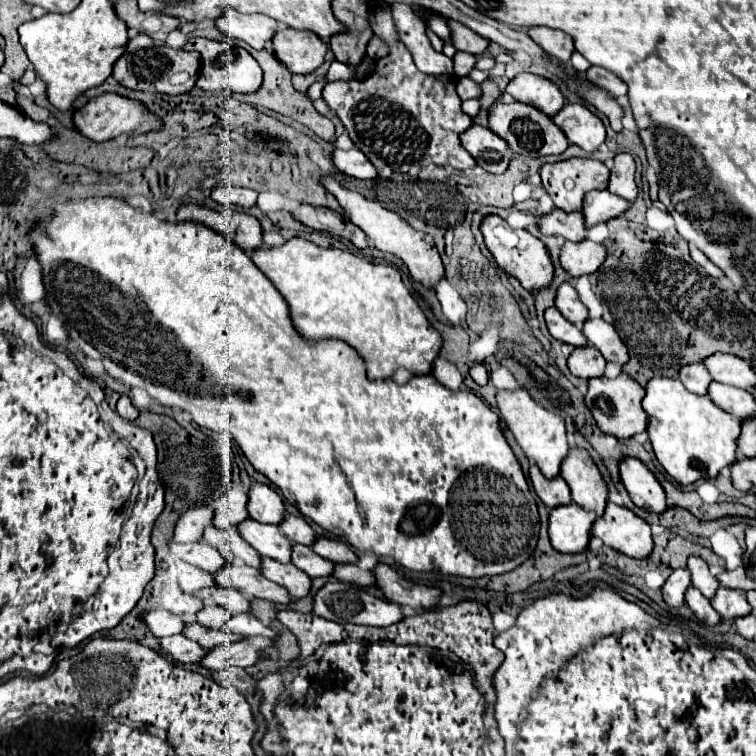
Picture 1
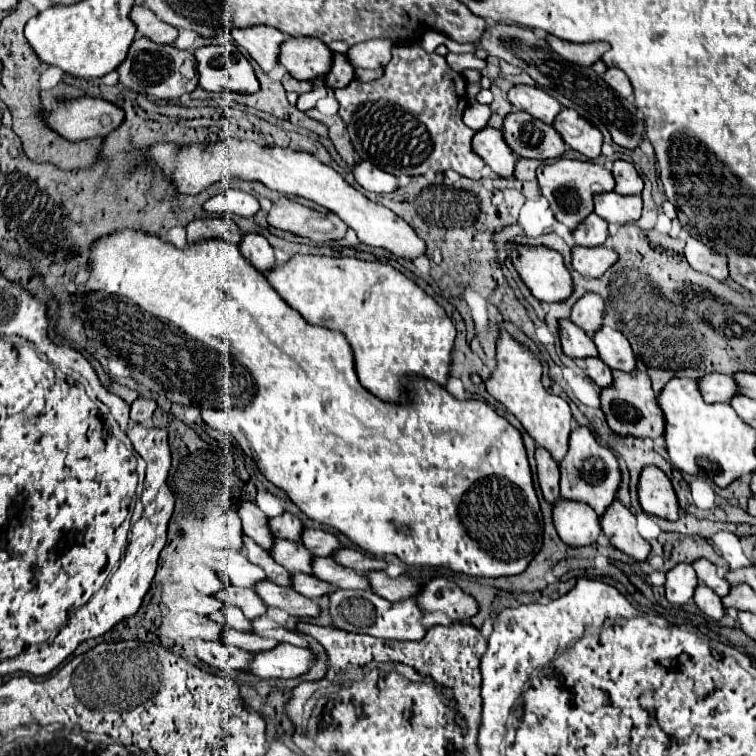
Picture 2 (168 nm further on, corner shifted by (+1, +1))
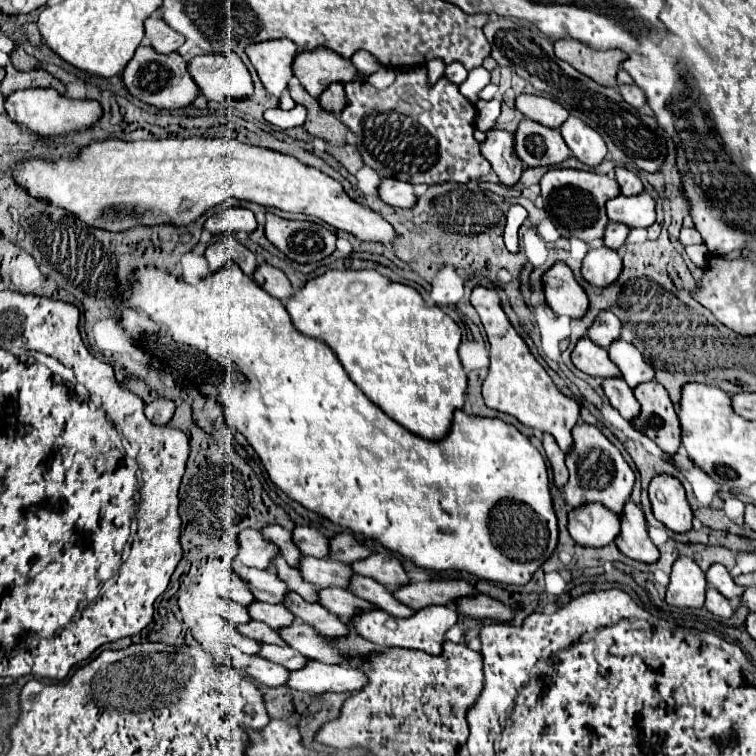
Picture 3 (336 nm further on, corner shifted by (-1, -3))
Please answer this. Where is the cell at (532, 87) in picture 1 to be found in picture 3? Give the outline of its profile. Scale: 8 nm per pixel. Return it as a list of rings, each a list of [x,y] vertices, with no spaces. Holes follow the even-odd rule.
[[[526,93],[516,97],[516,109],[524,117],[538,121],[550,129],[558,129],[570,115],[560,103],[542,95],[526,95]]]

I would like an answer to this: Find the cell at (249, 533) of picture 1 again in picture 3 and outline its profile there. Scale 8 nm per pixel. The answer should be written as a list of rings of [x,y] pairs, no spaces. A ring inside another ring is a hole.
[[[306,555],[300,557],[298,571],[306,581],[310,581],[318,589],[348,587],[348,579],[352,575],[350,565],[332,561],[328,557],[318,559],[318,557],[306,557]]]

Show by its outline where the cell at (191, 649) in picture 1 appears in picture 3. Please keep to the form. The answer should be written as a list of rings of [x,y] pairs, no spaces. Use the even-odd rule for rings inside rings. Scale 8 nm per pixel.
[[[230,649],[230,661],[234,669],[244,671],[246,677],[254,679],[260,685],[280,687],[286,683],[288,669],[268,659],[262,659],[260,655],[246,655],[246,653],[240,653],[238,649]]]

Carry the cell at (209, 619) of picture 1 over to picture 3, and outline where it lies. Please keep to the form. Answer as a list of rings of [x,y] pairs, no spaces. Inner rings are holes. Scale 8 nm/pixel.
[[[248,621],[248,623],[242,623],[242,625],[236,625],[236,629],[244,635],[244,637],[250,637],[254,641],[260,641],[260,643],[274,643],[274,645],[282,645],[284,647],[284,641],[278,637],[278,633],[268,627],[266,623],[260,623],[260,621]]]

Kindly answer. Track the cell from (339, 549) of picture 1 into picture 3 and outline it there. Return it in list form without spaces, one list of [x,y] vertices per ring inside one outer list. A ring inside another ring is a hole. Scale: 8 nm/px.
[[[390,551],[372,553],[366,559],[352,563],[352,571],[358,575],[366,575],[366,577],[376,579],[378,583],[382,583],[390,591],[408,583],[408,577],[406,577],[406,571],[404,571],[400,559],[396,555],[392,555]]]

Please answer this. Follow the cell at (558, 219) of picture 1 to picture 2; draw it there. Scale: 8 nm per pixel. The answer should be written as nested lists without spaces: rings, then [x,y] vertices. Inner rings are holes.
[[[592,213],[572,235],[574,235],[576,243],[584,245],[584,247],[604,245],[606,237],[608,237],[608,223],[604,223],[604,219],[600,219],[596,213]]]

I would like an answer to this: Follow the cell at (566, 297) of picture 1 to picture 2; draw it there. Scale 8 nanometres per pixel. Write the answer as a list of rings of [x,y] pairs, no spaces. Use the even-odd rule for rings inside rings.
[[[586,293],[574,307],[572,307],[572,323],[584,329],[588,335],[596,333],[602,327],[604,317],[604,299],[596,293]]]

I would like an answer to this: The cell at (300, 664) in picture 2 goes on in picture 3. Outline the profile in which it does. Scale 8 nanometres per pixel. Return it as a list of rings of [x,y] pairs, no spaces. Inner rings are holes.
[[[314,659],[306,661],[302,669],[290,671],[286,685],[296,691],[314,691],[314,693],[324,693],[324,691],[358,691],[362,689],[362,671],[352,669],[348,665],[326,665],[318,663]]]

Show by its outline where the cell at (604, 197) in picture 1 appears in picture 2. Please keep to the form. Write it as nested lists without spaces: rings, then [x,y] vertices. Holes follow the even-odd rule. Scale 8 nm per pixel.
[[[614,191],[600,193],[594,197],[594,211],[608,223],[630,223],[638,221],[642,213],[642,197],[632,195],[624,197]]]

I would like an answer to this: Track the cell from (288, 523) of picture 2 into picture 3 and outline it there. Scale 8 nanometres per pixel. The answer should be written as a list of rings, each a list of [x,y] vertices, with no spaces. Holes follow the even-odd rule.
[[[298,525],[292,529],[292,541],[302,551],[302,555],[328,557],[328,537],[318,533],[308,525]]]

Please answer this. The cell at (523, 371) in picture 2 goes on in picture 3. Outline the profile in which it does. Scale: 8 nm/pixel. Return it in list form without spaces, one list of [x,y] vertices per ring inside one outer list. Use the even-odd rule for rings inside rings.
[[[482,285],[474,287],[470,301],[480,315],[482,325],[488,335],[488,341],[490,341],[490,371],[482,385],[482,395],[484,395],[486,405],[500,407],[500,411],[510,413],[512,417],[516,417],[522,425],[526,425],[530,429],[550,433],[564,453],[570,451],[570,447],[574,443],[572,427],[578,421],[580,405],[574,399],[570,399],[558,391],[558,387],[552,383],[546,369],[536,361],[536,357],[528,349],[528,345],[522,341],[522,337],[510,325],[508,317],[504,315],[504,311],[500,307],[500,299],[492,289],[486,289]]]

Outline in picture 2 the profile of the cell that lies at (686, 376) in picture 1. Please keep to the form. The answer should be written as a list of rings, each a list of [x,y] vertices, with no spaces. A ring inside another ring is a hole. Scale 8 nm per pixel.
[[[710,373],[700,381],[700,389],[706,403],[730,403],[734,395],[740,395],[740,387],[734,377],[722,373]]]

